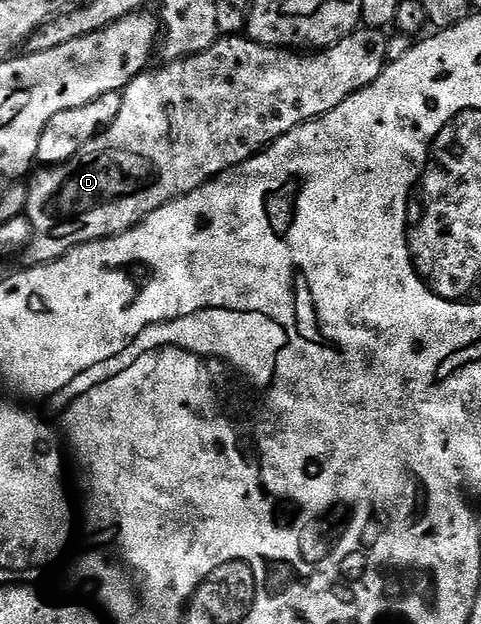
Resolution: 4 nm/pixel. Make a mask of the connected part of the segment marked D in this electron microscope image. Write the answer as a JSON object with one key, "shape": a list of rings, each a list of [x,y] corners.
{"shape":[[[361,26],[353,31],[350,36],[343,37],[332,48],[323,48],[314,51],[312,54],[298,55],[293,50],[270,48],[267,44],[257,44],[244,35],[238,34],[215,42],[210,48],[194,56],[185,56],[181,60],[170,60],[162,63],[160,65],[162,68],[153,66],[139,73],[121,92],[119,114],[116,115],[115,122],[111,122],[111,126],[107,126],[107,130],[103,130],[98,136],[91,138],[91,142],[87,142],[87,146],[83,146],[83,150],[79,150],[79,154],[75,154],[67,162],[45,166],[37,170],[41,172],[34,171],[32,173],[32,176],[34,175],[33,181],[28,181],[27,184],[28,194],[24,216],[29,220],[29,225],[33,227],[33,238],[29,241],[29,245],[25,247],[24,263],[29,266],[50,264],[52,260],[59,259],[60,256],[67,254],[80,244],[105,240],[109,236],[117,236],[121,232],[131,230],[143,218],[147,218],[147,214],[159,210],[159,206],[195,190],[201,184],[206,184],[208,180],[212,180],[214,176],[225,172],[226,169],[234,168],[236,164],[242,164],[247,158],[251,158],[262,148],[266,148],[268,144],[273,144],[283,134],[290,132],[291,129],[298,128],[299,125],[315,119],[316,116],[322,116],[331,110],[335,110],[335,106],[339,106],[344,100],[351,98],[351,94],[371,86],[371,82],[375,82],[375,78],[379,78],[379,74],[385,69],[387,63],[385,58],[386,39],[387,36],[384,31]]]}

